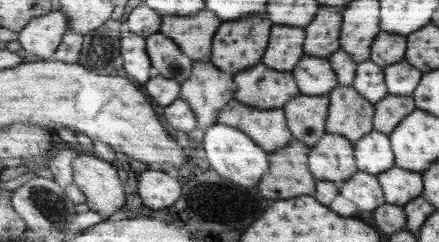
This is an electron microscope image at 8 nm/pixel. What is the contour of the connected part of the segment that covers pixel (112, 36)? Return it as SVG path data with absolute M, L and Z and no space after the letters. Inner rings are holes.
M110 18L97 30L84 34L77 62L87 70L109 75L115 58L120 55L120 34L123 29L124 25L120 20Z

